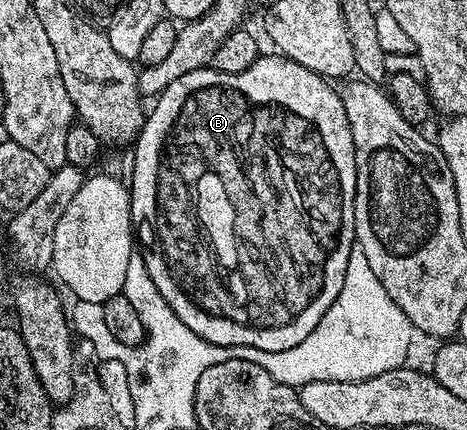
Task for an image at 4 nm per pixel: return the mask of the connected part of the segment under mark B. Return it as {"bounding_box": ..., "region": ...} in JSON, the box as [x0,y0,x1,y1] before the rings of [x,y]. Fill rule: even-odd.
{"bounding_box":[129,56,355,352],"region":[[[269,56],[269,70],[247,68],[245,82],[180,82],[176,79],[155,98],[153,110],[148,111],[141,133],[132,147],[133,172],[129,186],[129,211],[133,217],[135,242],[147,264],[159,296],[167,300],[171,312],[203,340],[216,346],[250,346],[263,352],[283,352],[303,344],[307,336],[323,320],[323,312],[331,308],[339,288],[343,288],[343,276],[347,276],[347,260],[355,249],[355,144],[347,120],[347,112],[341,103],[340,93],[332,90],[330,83],[315,72],[295,64],[295,60]],[[181,250],[189,254],[185,262],[193,266],[197,258],[193,253],[210,254],[213,263],[209,274],[213,278],[197,278],[193,270],[181,270]]]}

